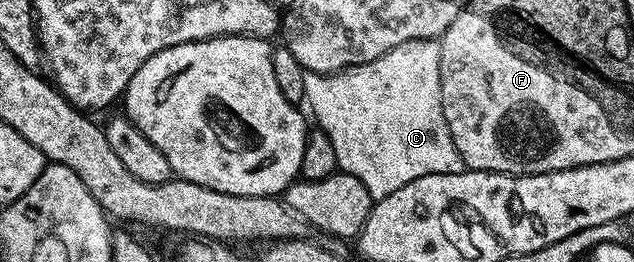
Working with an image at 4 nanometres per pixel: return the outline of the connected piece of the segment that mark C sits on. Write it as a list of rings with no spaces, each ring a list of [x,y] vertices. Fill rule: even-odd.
[[[438,39],[401,42],[373,62],[340,72],[307,72],[303,98],[315,115],[314,123],[333,141],[339,168],[362,182],[372,201],[425,174],[464,171],[441,106]]]

